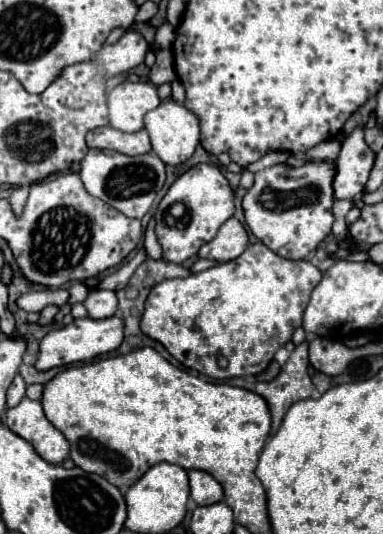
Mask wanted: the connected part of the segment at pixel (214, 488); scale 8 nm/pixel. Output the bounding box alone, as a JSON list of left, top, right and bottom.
[189,471,223,505]

